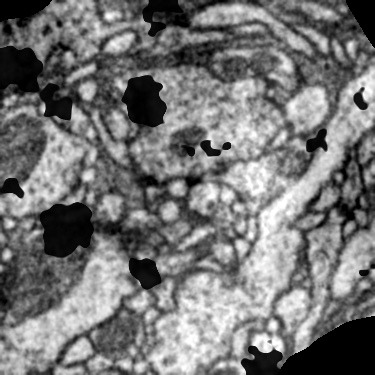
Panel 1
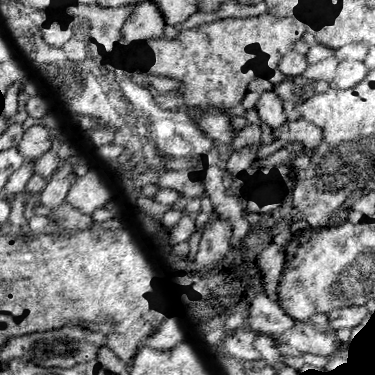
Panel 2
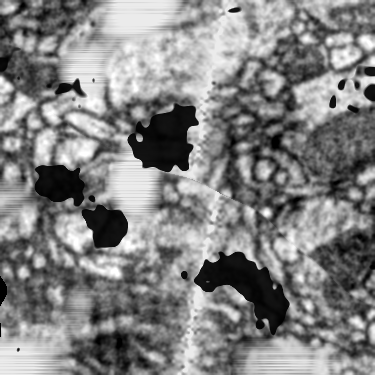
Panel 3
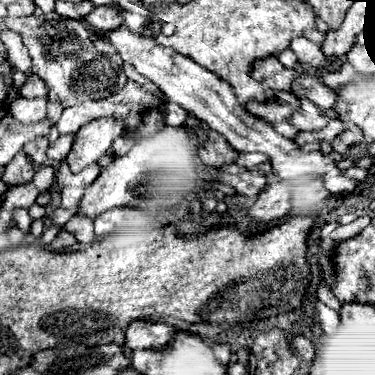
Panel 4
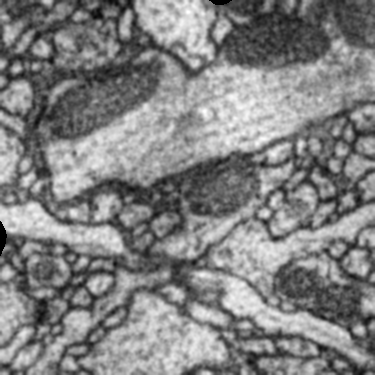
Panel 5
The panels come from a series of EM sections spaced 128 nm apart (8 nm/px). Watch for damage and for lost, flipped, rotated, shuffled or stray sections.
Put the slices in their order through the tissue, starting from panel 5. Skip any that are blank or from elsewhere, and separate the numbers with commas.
5, 4, 2, 3, 1

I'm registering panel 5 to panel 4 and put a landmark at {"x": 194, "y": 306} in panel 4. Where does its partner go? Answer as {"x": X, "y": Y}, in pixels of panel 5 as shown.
{"x": 178, "y": 70}

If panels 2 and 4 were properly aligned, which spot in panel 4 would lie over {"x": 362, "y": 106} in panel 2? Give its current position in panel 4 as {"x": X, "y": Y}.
{"x": 374, "y": 104}

